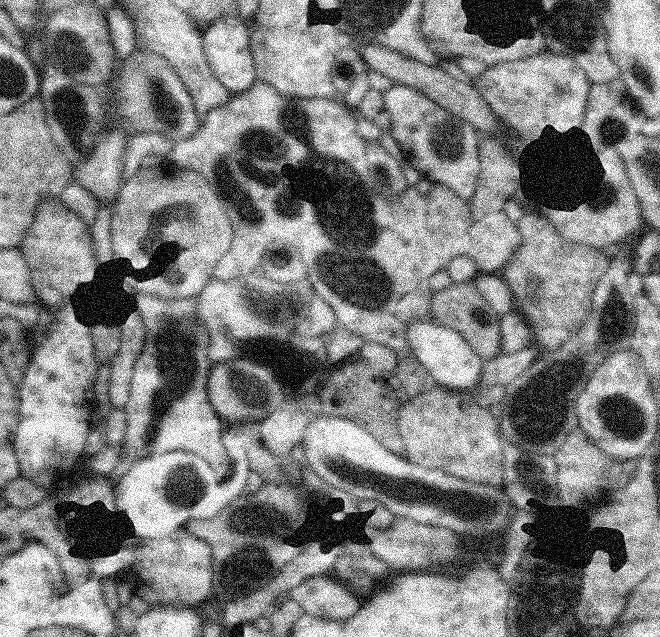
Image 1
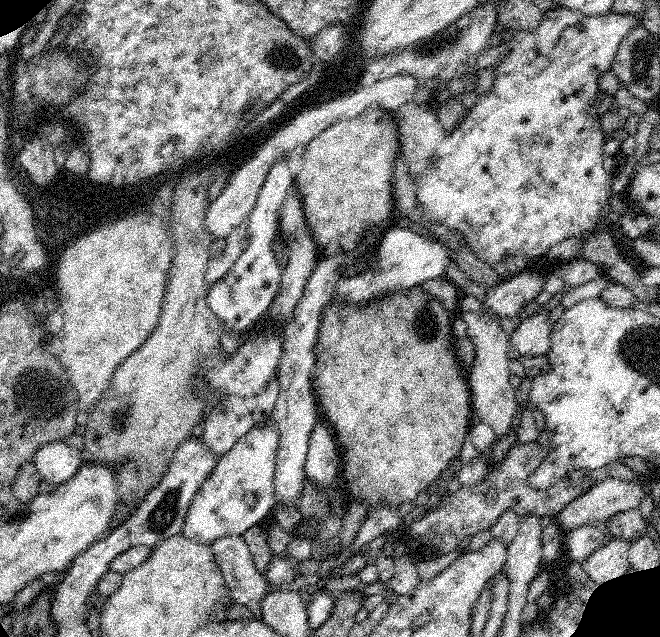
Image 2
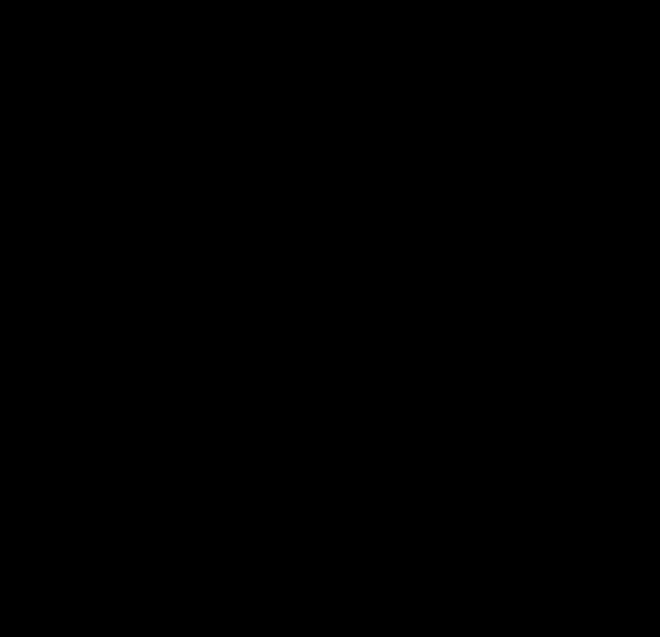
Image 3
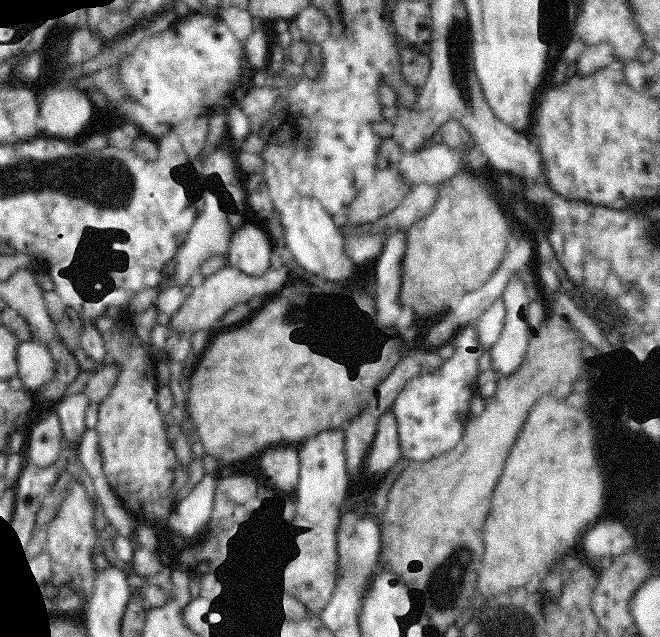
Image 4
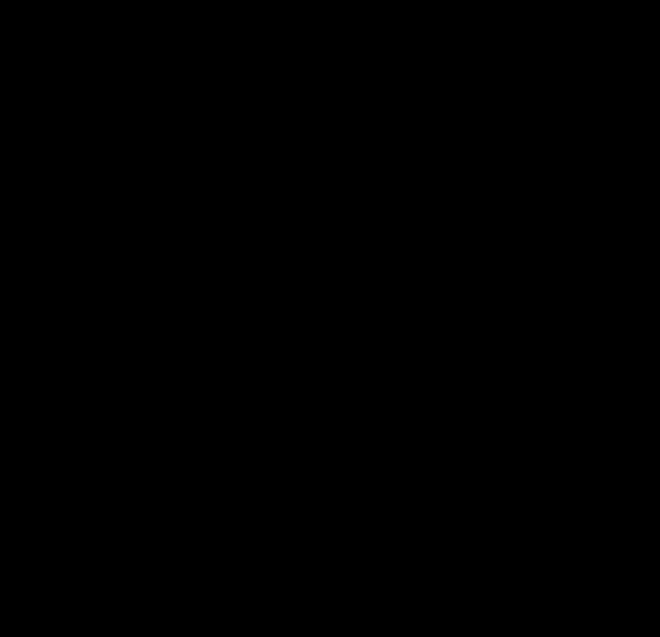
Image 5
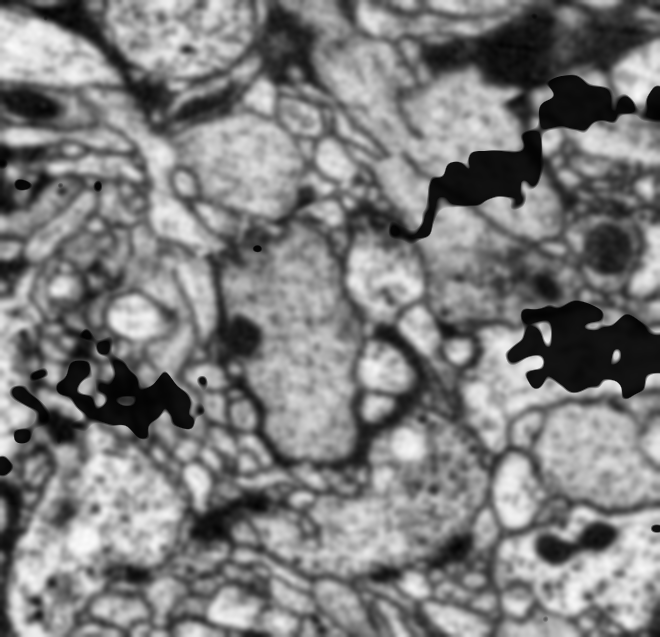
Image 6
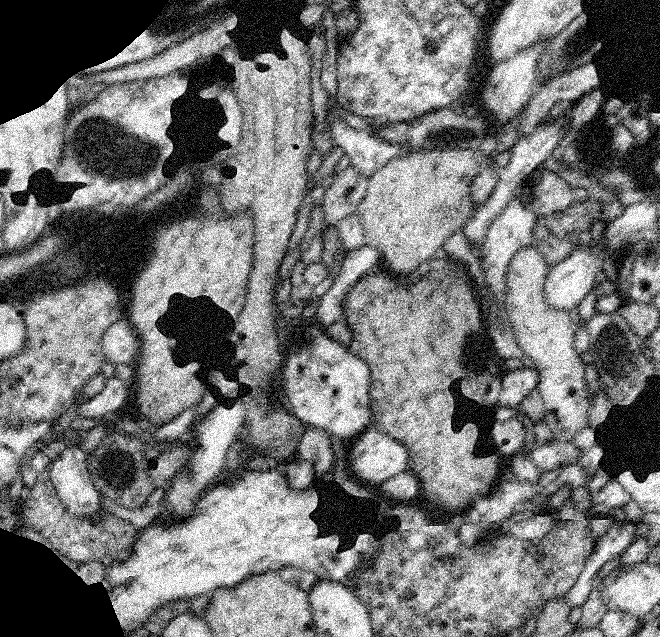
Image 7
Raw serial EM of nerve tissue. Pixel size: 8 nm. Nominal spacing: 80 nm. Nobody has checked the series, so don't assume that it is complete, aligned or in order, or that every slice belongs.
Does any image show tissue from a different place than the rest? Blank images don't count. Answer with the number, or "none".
1

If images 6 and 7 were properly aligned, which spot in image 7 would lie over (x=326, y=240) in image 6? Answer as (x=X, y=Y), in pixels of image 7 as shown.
(x=356, y=320)

